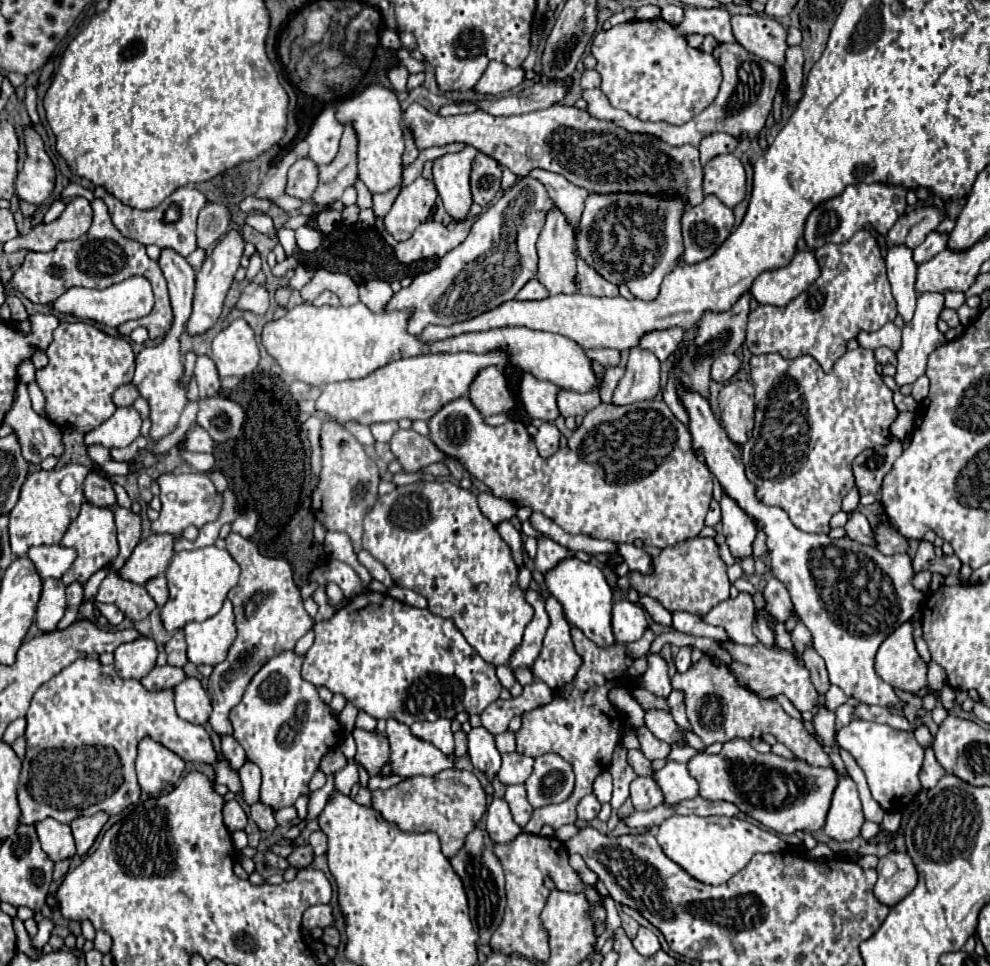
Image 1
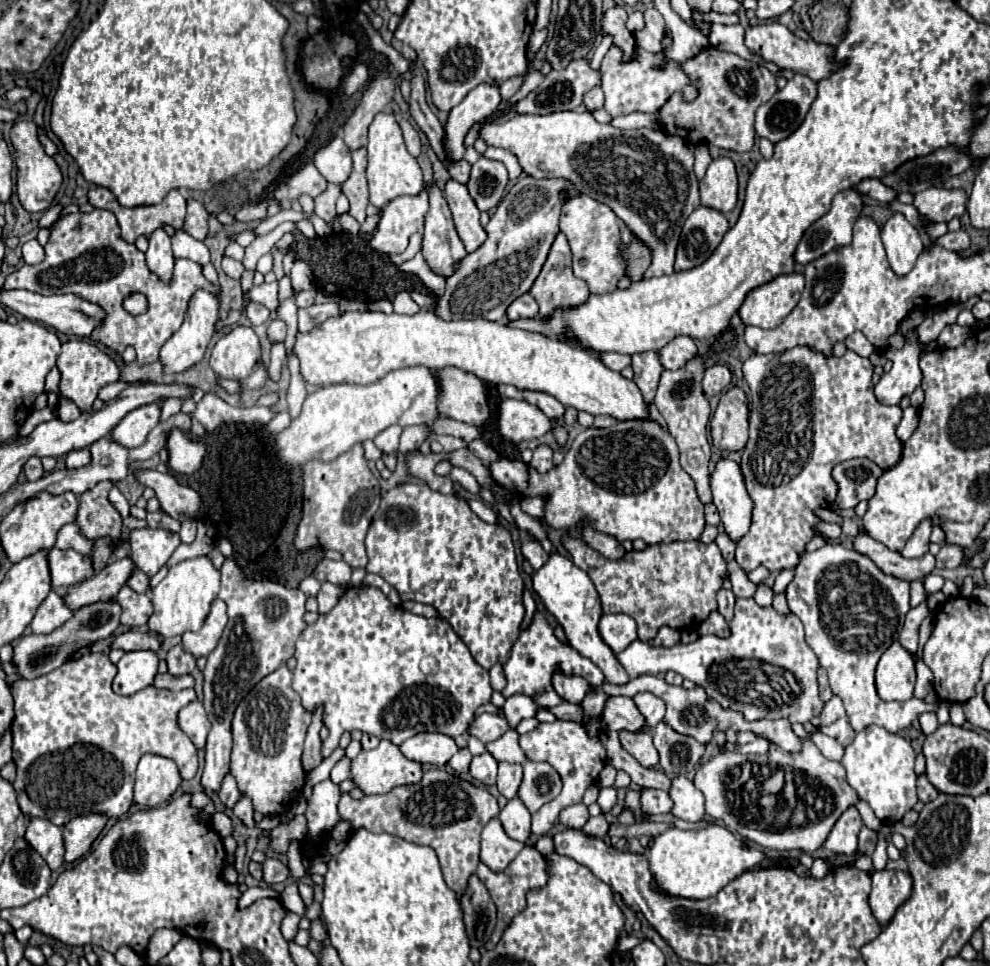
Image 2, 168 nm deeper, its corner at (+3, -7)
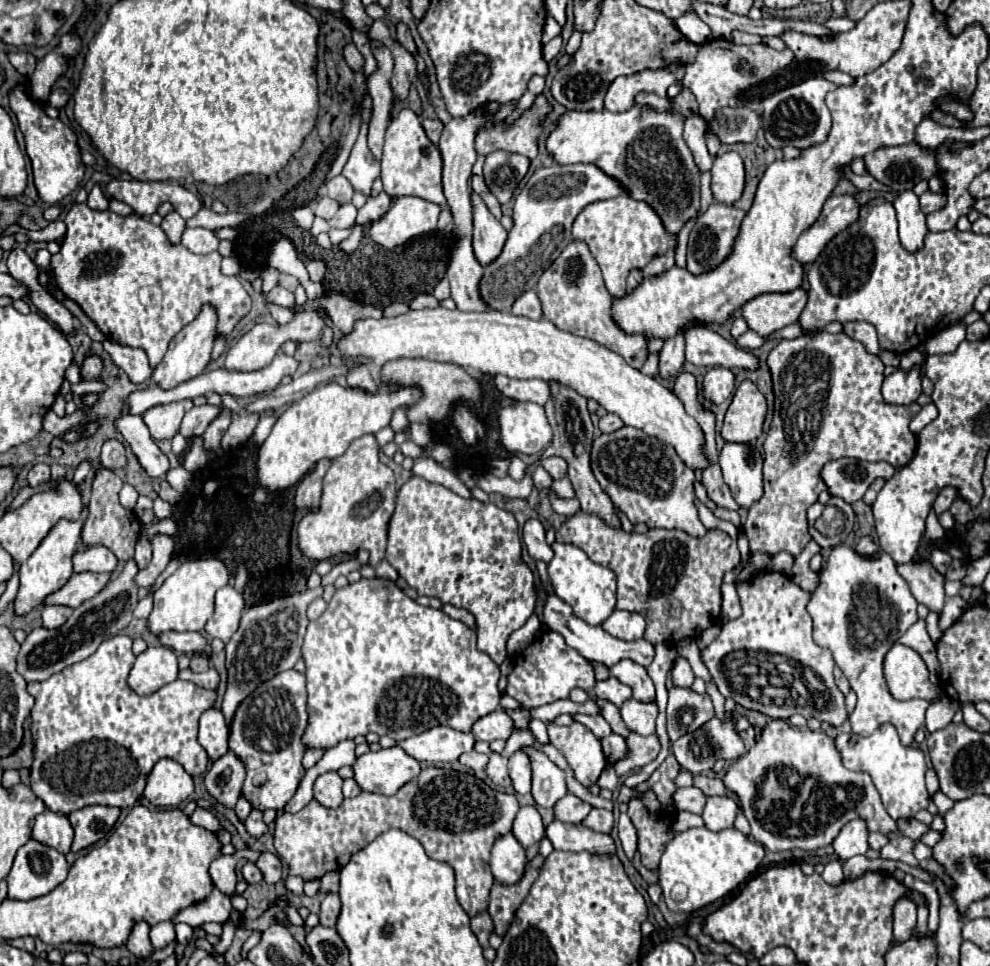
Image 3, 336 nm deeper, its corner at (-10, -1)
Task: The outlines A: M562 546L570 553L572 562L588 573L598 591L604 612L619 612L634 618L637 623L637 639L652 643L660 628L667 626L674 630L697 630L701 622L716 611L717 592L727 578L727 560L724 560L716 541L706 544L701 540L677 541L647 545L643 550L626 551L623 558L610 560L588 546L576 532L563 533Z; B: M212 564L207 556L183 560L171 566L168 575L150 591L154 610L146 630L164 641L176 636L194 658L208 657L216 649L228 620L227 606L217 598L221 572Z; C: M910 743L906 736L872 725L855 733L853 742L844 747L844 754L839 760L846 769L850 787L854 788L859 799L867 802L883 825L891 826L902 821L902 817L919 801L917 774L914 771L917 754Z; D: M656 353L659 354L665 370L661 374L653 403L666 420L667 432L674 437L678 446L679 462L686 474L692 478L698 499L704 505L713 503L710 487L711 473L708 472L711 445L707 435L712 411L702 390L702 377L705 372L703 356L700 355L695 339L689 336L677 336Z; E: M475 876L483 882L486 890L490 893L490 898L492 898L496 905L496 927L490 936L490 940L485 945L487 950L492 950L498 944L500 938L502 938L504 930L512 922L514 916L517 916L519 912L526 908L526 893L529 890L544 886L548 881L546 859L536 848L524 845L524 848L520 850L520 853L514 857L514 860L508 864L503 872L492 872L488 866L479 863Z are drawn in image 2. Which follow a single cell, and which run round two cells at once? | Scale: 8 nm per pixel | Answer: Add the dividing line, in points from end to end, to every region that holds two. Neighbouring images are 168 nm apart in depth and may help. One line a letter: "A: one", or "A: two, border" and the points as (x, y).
A: one
B: two, border (216, 596), (211, 601), (209, 612), (201, 626), (198, 629), (186, 631), (178, 638)
C: one
D: two, border (699, 355), (690, 359), (678, 369), (665, 369)
E: one

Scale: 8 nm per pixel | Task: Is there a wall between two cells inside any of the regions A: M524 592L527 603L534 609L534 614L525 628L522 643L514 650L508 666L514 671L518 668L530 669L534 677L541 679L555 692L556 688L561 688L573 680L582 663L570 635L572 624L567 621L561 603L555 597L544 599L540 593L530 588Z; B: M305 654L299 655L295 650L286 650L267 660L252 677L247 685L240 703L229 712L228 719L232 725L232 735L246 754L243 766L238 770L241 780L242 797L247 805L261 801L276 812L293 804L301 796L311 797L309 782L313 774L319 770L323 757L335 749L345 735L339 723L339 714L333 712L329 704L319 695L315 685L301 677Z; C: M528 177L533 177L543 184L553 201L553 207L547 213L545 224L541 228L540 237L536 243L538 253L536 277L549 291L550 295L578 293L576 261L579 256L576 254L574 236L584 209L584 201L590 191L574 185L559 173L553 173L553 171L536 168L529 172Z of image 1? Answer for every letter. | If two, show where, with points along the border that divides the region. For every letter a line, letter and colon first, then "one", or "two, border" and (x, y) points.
A: two, border (546, 599), (545, 611), (548, 617), (548, 624), (542, 639), (541, 648), (530, 668)
B: two, border (246, 758), (251, 760), (259, 769), (261, 777), (259, 788), (260, 800)
C: two, border (553, 204), (563, 213), (566, 221), (575, 229)

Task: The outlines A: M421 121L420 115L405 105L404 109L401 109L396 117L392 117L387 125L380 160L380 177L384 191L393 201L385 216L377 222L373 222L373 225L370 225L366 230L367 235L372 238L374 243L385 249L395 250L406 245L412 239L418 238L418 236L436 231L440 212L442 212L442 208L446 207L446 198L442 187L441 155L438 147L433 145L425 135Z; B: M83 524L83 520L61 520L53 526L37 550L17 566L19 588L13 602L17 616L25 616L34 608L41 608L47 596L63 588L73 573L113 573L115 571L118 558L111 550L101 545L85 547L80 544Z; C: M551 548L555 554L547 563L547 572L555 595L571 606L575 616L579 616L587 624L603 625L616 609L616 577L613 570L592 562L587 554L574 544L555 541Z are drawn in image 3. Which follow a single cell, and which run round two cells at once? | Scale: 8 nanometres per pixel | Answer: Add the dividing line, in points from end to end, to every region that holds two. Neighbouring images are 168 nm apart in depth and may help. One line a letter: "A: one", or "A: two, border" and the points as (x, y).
A: two, border (393, 199), (399, 195), (415, 195), (438, 203), (443, 207)
B: two, border (79, 543), (71, 555), (71, 565), (74, 572)
C: one

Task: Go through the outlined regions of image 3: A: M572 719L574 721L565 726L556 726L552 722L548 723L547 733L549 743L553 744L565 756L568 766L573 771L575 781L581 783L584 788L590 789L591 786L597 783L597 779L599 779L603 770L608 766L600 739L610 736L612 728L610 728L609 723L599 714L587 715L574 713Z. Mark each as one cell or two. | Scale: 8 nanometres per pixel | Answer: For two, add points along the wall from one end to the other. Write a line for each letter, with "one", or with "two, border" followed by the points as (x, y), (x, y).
A: two, border (574, 721), (583, 723), (599, 739)

